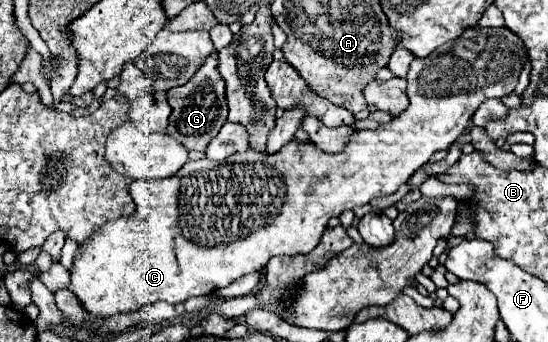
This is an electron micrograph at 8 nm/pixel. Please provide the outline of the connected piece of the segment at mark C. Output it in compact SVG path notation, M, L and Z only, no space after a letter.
M467 28L459 38L445 42L443 46L439 46L429 58L421 58L421 60L413 60L407 72L407 94L409 94L409 108L405 110L405 114L401 114L399 118L395 118L389 124L383 124L381 128L375 130L357 130L351 134L349 142L345 144L343 152L339 154L327 154L323 150L319 150L311 140L307 142L299 142L299 140L291 140L287 142L277 154L259 154L253 150L247 150L243 154L233 154L221 162L213 162L209 158L203 160L189 160L185 162L185 166L171 178L163 178L163 180L133 180L129 186L129 194L135 200L135 212L129 218L123 220L113 220L107 222L105 226L101 226L101 230L97 230L97 234L91 234L89 240L85 240L79 248L77 254L73 258L73 268L71 268L71 284L67 286L67 290L71 290L77 300L81 302L81 306L91 314L91 316L101 316L101 318L109 318L113 314L125 314L125 312L137 312L145 306L151 306L155 302L167 302L167 304L183 304L185 300L193 298L193 296L205 296L211 294L215 290L221 290L225 286L229 286L231 282L239 280L245 274L251 274L255 270L261 270L267 266L269 258L277 256L277 254L287 254L287 256L295 256L295 254L309 254L321 240L325 226L329 222L329 218L339 216L343 210L351 210L355 206L365 206L371 198L377 196L389 196L393 192L397 192L397 188L401 184L405 184L409 180L409 176L419 170L421 166L427 164L427 160L431 158L433 152L437 150L447 150L459 136L461 132L467 128L473 110L477 110L477 106L487 100L487 98L503 98L507 94L513 92L519 72L523 68L527 54L525 54L525 46L523 42L507 28Z

